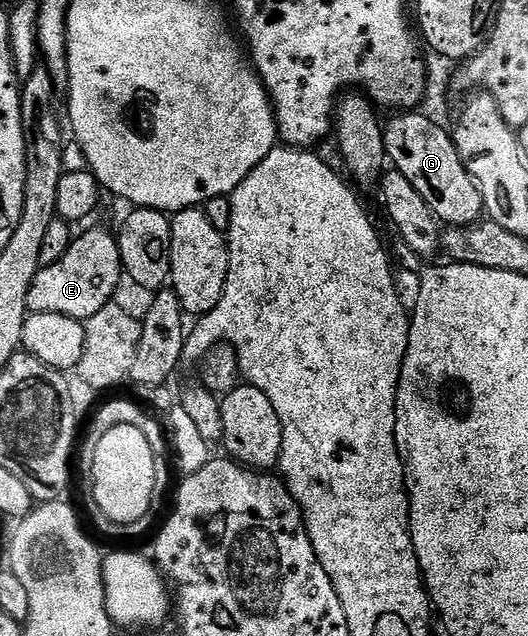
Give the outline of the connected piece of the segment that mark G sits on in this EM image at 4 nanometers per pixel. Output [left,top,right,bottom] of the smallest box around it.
[384,112,485,226]

